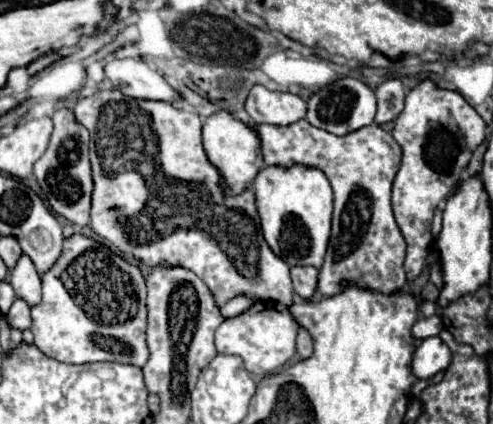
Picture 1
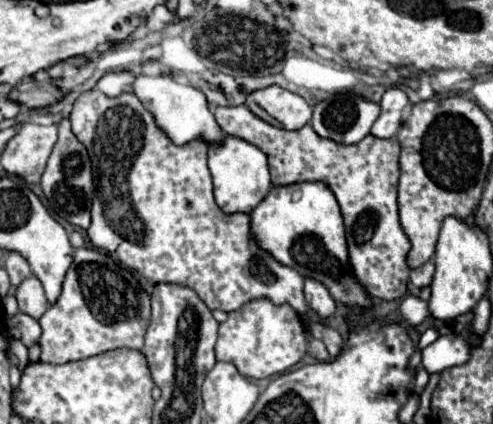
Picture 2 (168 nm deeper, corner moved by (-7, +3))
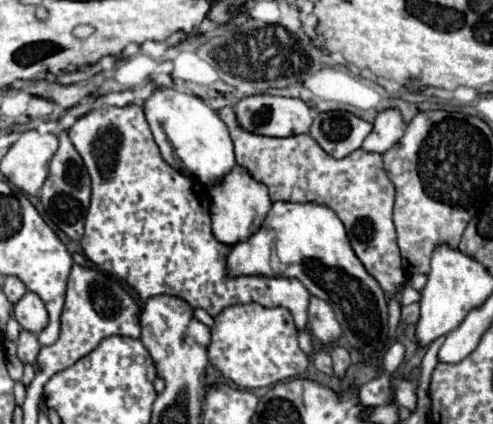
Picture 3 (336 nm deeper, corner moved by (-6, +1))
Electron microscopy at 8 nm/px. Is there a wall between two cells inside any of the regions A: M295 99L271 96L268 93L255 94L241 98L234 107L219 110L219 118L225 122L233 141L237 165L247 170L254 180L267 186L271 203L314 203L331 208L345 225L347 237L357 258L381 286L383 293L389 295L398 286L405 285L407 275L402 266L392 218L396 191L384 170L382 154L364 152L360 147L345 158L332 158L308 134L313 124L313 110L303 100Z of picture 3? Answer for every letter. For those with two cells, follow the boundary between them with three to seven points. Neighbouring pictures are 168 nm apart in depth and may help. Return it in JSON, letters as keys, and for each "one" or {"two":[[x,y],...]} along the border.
{"A":{"two":[[234,107],[237,124],[250,133],[272,137],[307,133]]}}

